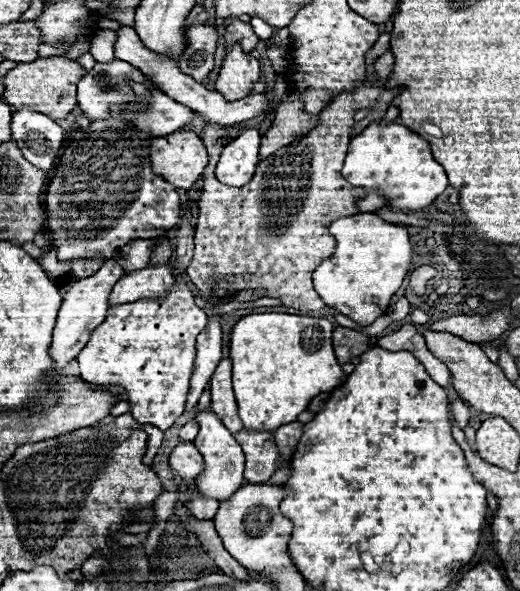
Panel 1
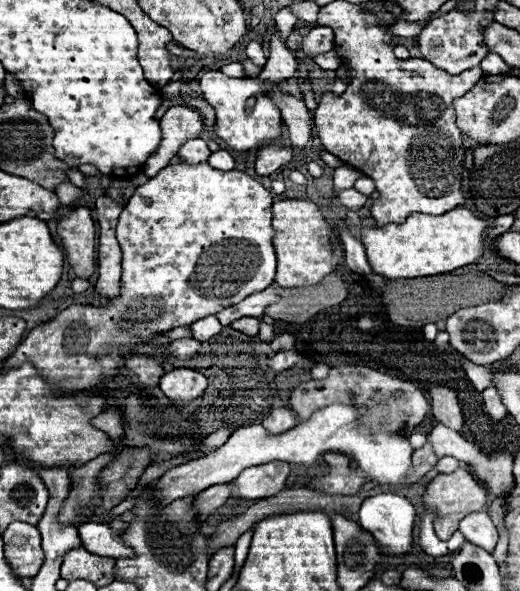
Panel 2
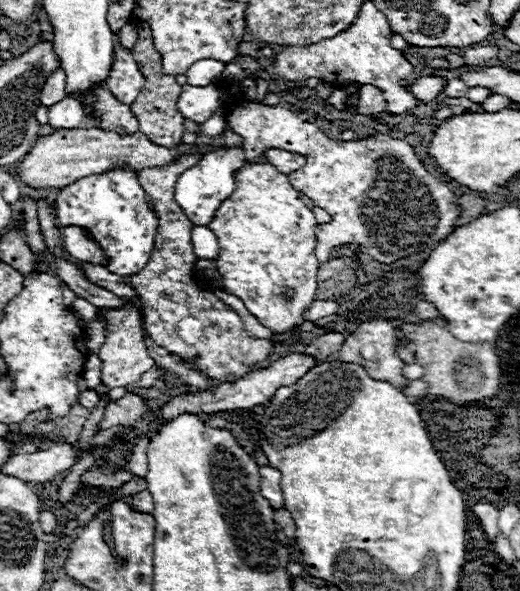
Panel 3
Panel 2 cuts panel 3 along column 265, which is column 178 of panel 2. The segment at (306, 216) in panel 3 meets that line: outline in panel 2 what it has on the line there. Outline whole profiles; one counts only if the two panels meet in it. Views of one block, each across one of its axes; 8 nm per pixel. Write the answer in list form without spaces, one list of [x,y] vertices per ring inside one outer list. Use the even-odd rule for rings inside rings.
[[[208,162],[202,164],[170,164],[164,170],[160,170],[152,180],[148,180],[146,184],[136,188],[136,194],[128,200],[128,204],[124,206],[120,220],[118,220],[118,228],[116,228],[116,236],[120,242],[120,248],[124,252],[124,260],[122,260],[122,294],[116,300],[110,300],[106,306],[80,306],[74,304],[66,310],[62,310],[54,320],[36,326],[24,342],[18,344],[18,348],[14,350],[14,354],[6,360],[4,364],[4,372],[12,370],[12,368],[20,368],[22,364],[30,362],[36,370],[38,376],[44,378],[46,384],[54,386],[58,390],[58,394],[70,394],[70,392],[78,392],[78,390],[86,390],[90,386],[94,386],[96,382],[104,380],[104,378],[112,378],[112,374],[116,374],[116,366],[120,366],[122,356],[128,354],[128,350],[136,350],[138,344],[148,342],[152,338],[158,338],[162,332],[172,330],[176,326],[188,326],[200,318],[204,318],[204,314],[218,314],[220,310],[224,310],[224,306],[234,306],[236,302],[240,302],[240,298],[246,298],[248,294],[252,294],[252,290],[262,290],[264,286],[268,286],[268,282],[274,282],[274,274],[276,274],[276,254],[274,254],[274,246],[272,246],[272,208],[274,202],[272,194],[260,184],[256,182],[252,176],[238,172],[238,170],[230,170],[230,172],[222,172],[212,168]]]

